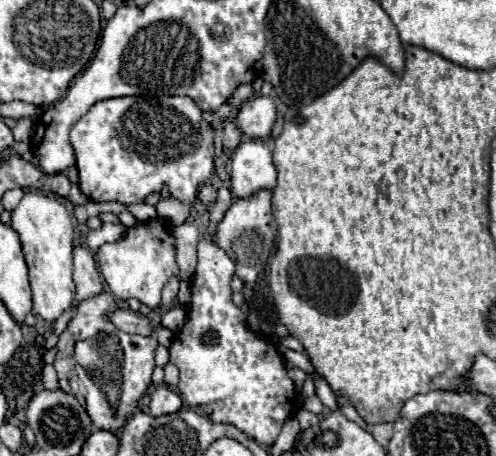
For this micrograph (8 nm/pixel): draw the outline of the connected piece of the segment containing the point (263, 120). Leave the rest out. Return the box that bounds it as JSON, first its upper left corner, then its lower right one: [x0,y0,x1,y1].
[236,96,276,138]

